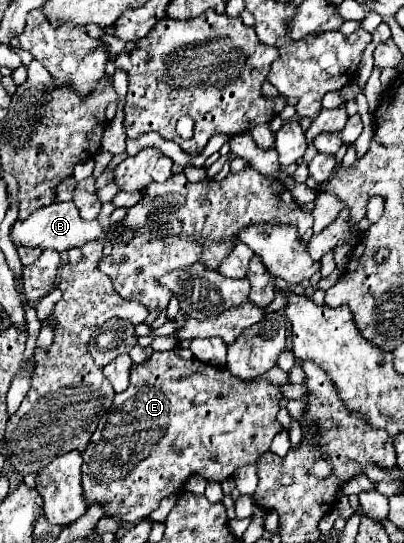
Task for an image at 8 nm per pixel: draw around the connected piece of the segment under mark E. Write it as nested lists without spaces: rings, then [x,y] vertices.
[[[155,351],[153,357],[141,365],[133,365],[131,369],[131,383],[123,393],[117,393],[111,405],[111,411],[107,411],[107,415],[103,415],[103,419],[99,421],[99,427],[95,429],[91,443],[87,447],[87,451],[83,453],[83,495],[89,503],[103,503],[107,515],[115,517],[115,519],[123,519],[127,523],[127,527],[137,525],[139,521],[147,519],[151,511],[155,511],[159,507],[159,501],[173,495],[173,493],[181,493],[185,481],[191,475],[199,475],[207,481],[225,481],[231,479],[235,475],[235,471],[243,465],[249,463],[257,463],[259,457],[263,453],[267,453],[271,449],[271,441],[277,433],[283,431],[281,423],[275,419],[281,401],[281,389],[277,385],[271,385],[265,377],[259,379],[251,379],[251,381],[243,381],[243,379],[235,379],[225,367],[211,367],[207,363],[199,363],[199,361],[185,361],[177,351]]]

